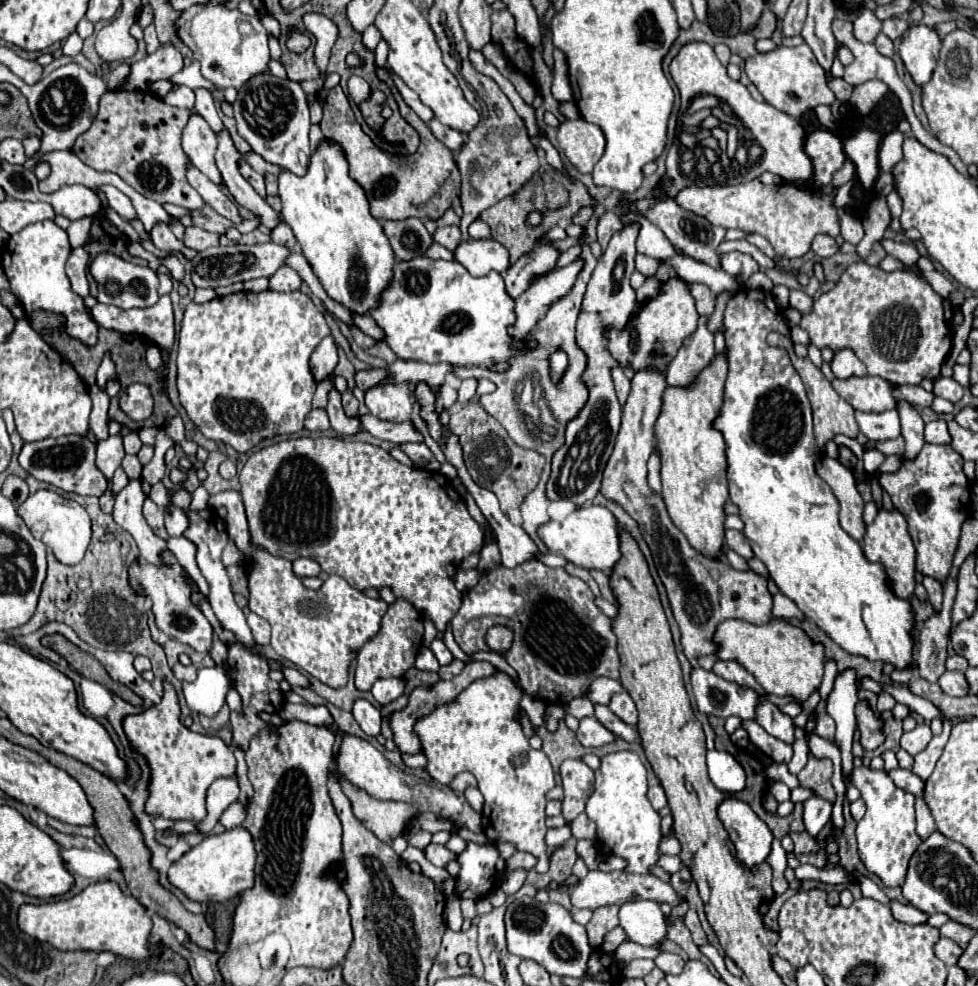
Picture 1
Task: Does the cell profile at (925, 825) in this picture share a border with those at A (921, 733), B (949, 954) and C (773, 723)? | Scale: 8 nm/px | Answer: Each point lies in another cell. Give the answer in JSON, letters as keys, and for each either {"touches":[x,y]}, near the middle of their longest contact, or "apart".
{"A":"apart","B":"apart","C":"apart"}

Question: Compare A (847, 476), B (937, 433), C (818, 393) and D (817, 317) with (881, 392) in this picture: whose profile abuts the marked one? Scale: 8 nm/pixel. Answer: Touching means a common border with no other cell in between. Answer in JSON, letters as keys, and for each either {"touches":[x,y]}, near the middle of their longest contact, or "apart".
{"A":"apart","B":"apart","C":{"touches":[841,397]},"D":{"touches":[880,376]}}

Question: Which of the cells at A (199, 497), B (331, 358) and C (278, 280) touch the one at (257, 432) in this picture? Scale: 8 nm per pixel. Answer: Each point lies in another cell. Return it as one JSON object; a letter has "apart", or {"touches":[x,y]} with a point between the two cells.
{"A":"apart","B":{"touches":[311,355]},"C":{"touches":[283,292]}}

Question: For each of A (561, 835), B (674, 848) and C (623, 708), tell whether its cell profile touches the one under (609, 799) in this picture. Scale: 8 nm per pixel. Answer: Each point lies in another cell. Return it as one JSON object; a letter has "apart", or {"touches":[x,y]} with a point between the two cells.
{"A":"apart","B":{"touches":[659,845]},"C":"apart"}

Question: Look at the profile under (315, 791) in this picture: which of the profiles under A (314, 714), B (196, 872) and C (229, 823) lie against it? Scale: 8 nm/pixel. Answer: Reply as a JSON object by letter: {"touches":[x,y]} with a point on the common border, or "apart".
{"A":{"touches":[310,724]},"B":{"touches":[256,858]},"C":{"touches":[245,817]}}

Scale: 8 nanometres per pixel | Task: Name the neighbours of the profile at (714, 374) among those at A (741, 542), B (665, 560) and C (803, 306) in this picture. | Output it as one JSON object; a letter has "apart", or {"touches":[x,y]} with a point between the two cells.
{"A":{"touches":[724,537]},"B":{"touches":[684,534]},"C":"apart"}

